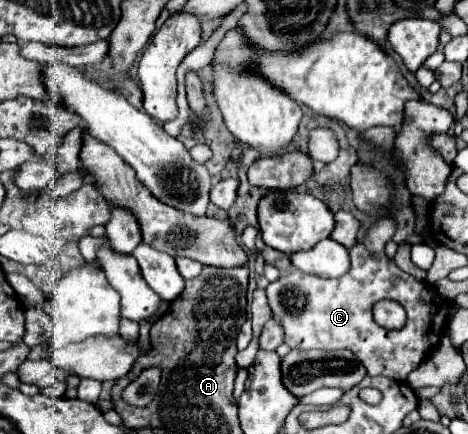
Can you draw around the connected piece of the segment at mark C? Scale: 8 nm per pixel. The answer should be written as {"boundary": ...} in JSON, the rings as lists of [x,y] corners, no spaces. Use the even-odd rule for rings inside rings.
{"boundary":[[[377,219],[365,241],[349,249],[351,269],[339,279],[305,275],[293,269],[269,283],[269,307],[273,317],[283,323],[285,343],[291,349],[349,349],[359,357],[367,375],[385,375],[395,381],[405,381],[407,375],[425,361],[441,339],[447,323],[447,305],[437,291],[413,275],[403,273],[385,257],[383,247],[393,233],[393,219]],[[381,299],[393,299],[403,305],[407,311],[407,325],[403,329],[389,331],[373,321],[373,305]]]}

